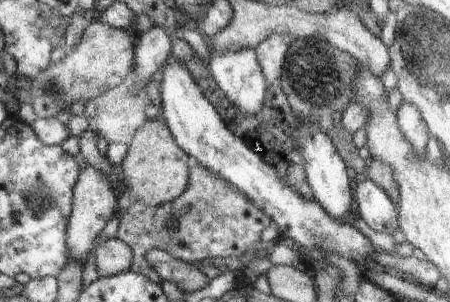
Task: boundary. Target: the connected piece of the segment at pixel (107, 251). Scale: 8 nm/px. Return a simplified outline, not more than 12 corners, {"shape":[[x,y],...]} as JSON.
{"shape":[[98,240],[94,252],[100,277],[127,272],[130,246]]}

